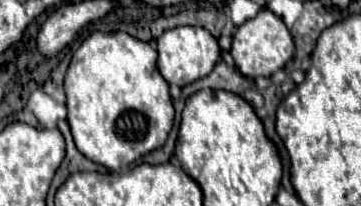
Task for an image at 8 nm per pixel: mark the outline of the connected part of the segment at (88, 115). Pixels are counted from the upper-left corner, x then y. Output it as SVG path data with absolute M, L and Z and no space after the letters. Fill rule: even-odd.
M123 31L105 35L93 33L83 45L73 53L71 65L65 75L65 95L67 95L67 121L75 145L87 159L107 167L109 171L127 169L137 159L149 155L155 149L165 145L165 139L171 131L175 109L169 97L169 85L157 69L157 51L151 43L143 43Z

